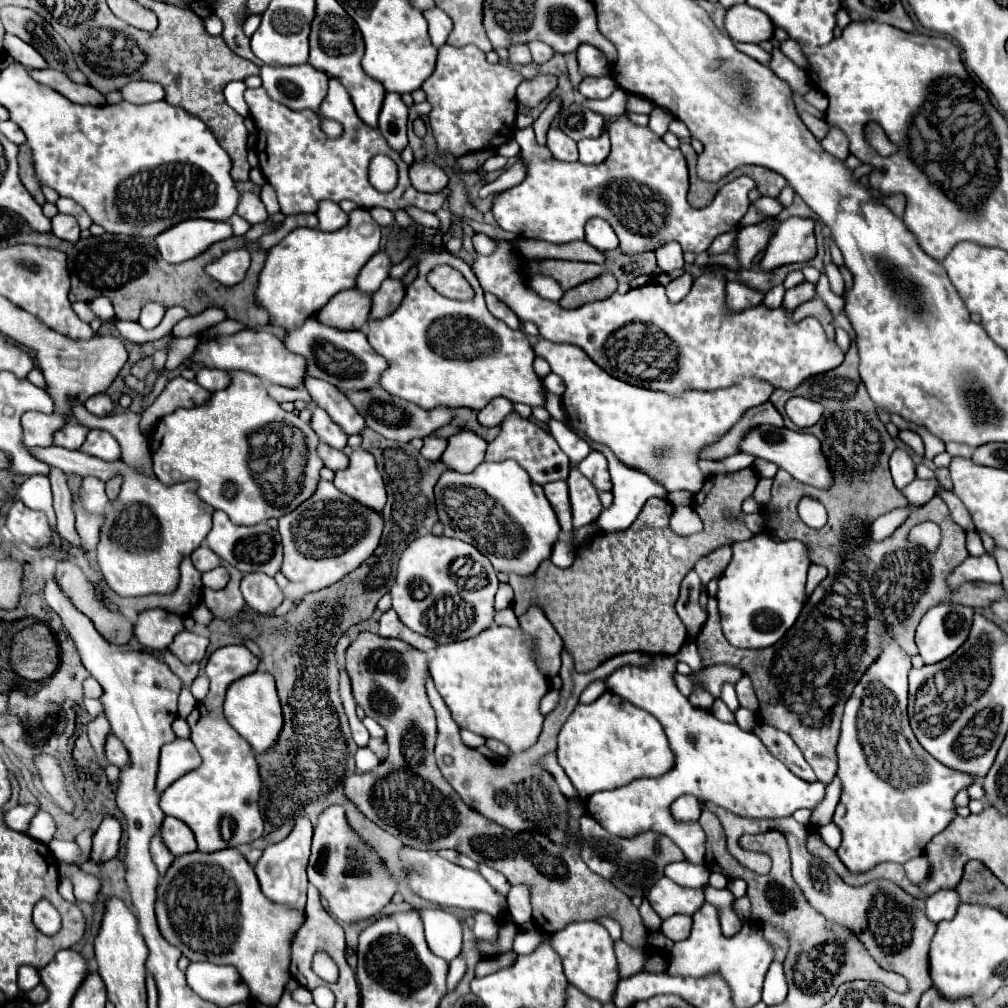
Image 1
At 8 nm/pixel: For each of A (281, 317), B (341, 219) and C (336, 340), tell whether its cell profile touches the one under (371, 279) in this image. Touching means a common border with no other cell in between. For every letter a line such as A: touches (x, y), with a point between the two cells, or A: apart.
A: touches (362, 267)
B: apart
C: apart

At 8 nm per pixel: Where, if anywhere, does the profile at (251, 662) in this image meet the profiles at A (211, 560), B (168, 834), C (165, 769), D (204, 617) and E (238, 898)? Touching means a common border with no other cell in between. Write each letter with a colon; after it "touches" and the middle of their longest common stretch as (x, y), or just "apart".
A: apart
B: touches (188, 828)
C: touches (190, 771)
D: apart
E: touches (218, 850)

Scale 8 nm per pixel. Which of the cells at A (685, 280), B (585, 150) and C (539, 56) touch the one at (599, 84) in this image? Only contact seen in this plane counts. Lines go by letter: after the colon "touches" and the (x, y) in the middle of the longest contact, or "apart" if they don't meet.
A: apart
B: apart
C: apart

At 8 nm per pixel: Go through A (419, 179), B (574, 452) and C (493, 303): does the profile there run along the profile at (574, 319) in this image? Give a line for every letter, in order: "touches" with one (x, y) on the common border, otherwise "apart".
A: apart
B: apart
C: touches (505, 303)

